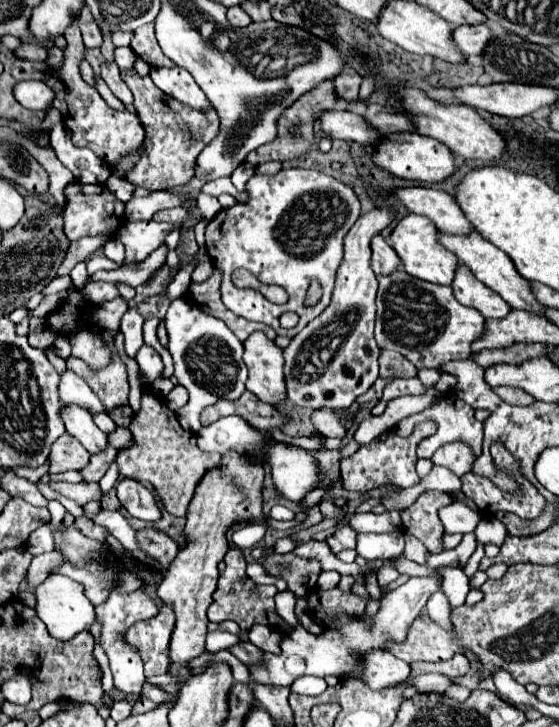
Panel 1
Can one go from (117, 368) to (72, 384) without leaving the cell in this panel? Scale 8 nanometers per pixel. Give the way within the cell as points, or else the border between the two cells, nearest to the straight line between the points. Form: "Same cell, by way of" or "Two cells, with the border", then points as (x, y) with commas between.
Two cells, with the border (67, 370), (85, 380), (89, 388), (93, 389), (93, 392), (97, 394), (101, 402), (106, 406), (107, 412)

